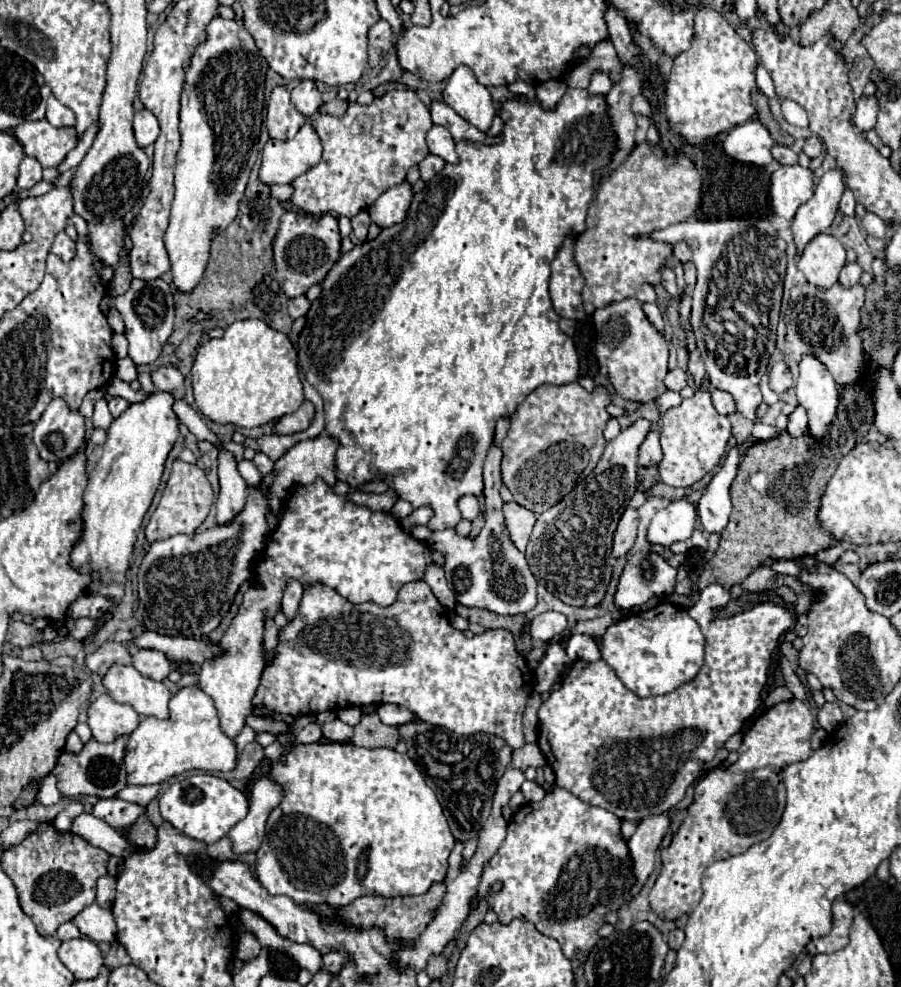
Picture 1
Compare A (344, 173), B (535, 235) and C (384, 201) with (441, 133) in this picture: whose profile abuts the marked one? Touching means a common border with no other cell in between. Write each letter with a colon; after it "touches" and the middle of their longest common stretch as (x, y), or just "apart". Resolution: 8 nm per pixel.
A: touches (425, 139)
B: touches (458, 156)
C: apart

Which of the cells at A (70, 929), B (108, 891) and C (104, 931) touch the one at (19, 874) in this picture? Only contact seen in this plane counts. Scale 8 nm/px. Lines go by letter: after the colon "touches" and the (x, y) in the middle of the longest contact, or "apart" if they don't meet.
A: touches (60, 925)
B: touches (95, 886)
C: touches (82, 909)

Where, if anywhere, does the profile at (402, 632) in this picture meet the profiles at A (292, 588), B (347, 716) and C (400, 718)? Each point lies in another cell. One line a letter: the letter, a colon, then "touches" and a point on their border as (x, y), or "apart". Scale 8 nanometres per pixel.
A: touches (298, 605)
B: touches (348, 707)
C: touches (400, 707)

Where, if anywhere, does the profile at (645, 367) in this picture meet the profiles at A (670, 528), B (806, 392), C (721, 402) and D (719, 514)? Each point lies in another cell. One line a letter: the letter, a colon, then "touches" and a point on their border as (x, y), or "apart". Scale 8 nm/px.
A: apart
B: apart
C: apart
D: apart

